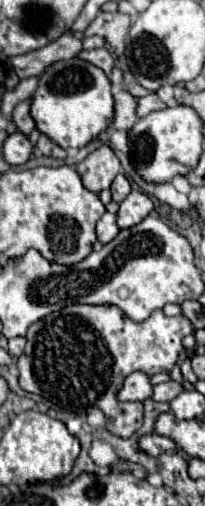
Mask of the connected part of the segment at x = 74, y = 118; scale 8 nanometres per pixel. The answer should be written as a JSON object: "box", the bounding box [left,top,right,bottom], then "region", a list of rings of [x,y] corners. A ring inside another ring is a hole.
{"box":[32,57,114,149],"region":[[[78,57],[58,61],[40,75],[40,85],[32,97],[32,117],[36,127],[62,149],[84,147],[106,131],[114,119],[110,79],[102,69]]]}

